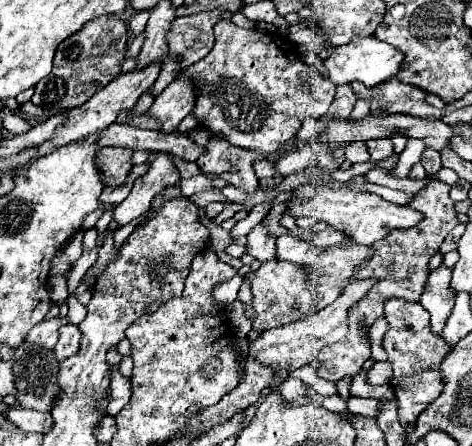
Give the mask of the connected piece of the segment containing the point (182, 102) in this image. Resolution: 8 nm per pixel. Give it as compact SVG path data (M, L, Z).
M177 79L171 85L163 89L161 95L155 97L151 109L147 111L149 117L157 117L161 121L163 133L175 131L183 117L187 117L193 111L195 105L195 93L187 79Z

